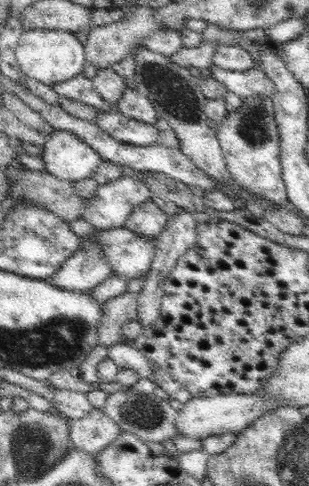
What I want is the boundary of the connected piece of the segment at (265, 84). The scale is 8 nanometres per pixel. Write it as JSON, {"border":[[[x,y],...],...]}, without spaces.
{"border":[[[210,66],[211,76],[223,83],[227,90],[237,96],[249,98],[249,96],[269,96],[275,92],[275,84],[267,73],[253,67],[246,71],[229,71]]]}

